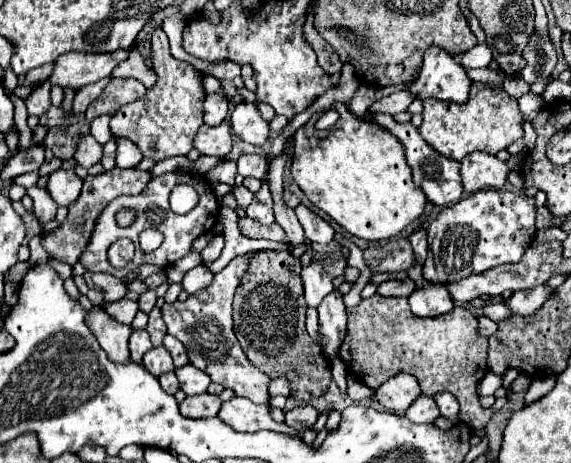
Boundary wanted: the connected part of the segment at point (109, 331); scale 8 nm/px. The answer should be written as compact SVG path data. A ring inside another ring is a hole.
M94 307L88 313L86 325L96 335L100 347L108 353L108 359L112 363L124 363L126 365L130 361L128 337L132 333L132 329L128 325L120 325L118 321L108 317L102 307Z

